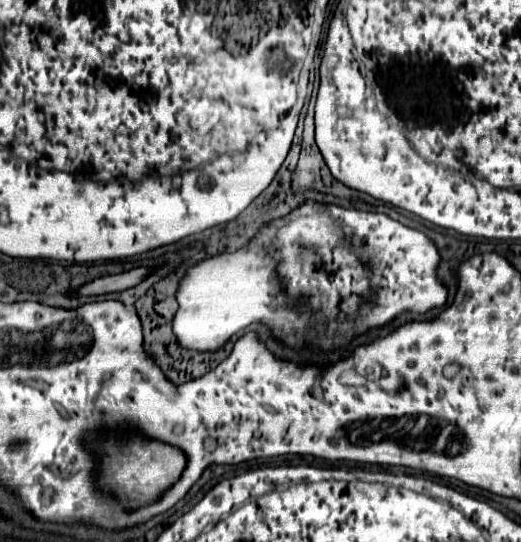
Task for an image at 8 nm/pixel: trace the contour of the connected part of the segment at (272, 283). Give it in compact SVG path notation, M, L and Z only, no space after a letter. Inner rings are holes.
M307 201L299 209L291 211L287 217L273 220L267 229L263 229L253 239L249 247L239 249L237 253L223 253L217 257L209 257L197 263L195 267L191 267L185 279L179 283L179 291L177 291L179 309L173 319L173 333L179 345L187 349L215 351L231 335L243 331L251 323L257 323L264 324L277 337L283 337L283 341L295 349L309 345L315 347L317 351L329 351L335 349L337 345L347 343L355 333L362 334L369 329L384 326L403 311L425 313L433 307L445 305L447 289L435 277L437 263L439 263L439 253L433 241L425 237L421 231L409 229L399 221L389 219L387 215L363 213L335 205L325 207ZM347 238L358 249L358 253L351 245L347 245ZM271 239L275 239L281 251L283 257L281 265L279 265L279 255L271 255L271 251L269 253L263 251L263 247L267 247ZM367 271L371 278L383 281L378 283L373 279L371 283ZM371 286L374 290L372 298L367 303L359 304L359 301L369 299Z

